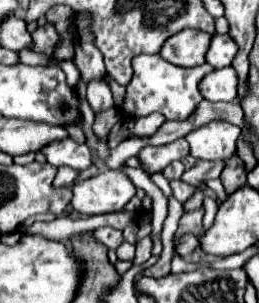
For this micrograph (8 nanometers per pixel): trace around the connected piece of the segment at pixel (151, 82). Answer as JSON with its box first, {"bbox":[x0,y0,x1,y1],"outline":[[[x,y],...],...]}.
{"bbox":[119,54,215,120],"outline":[[[143,54],[143,56],[135,56],[133,70],[135,72],[133,72],[133,80],[127,86],[125,104],[119,108],[123,116],[147,116],[151,112],[159,112],[167,120],[185,120],[193,114],[193,110],[203,100],[199,92],[199,82],[215,68],[211,68],[211,64],[181,68],[163,60],[159,54],[155,56]]]}

